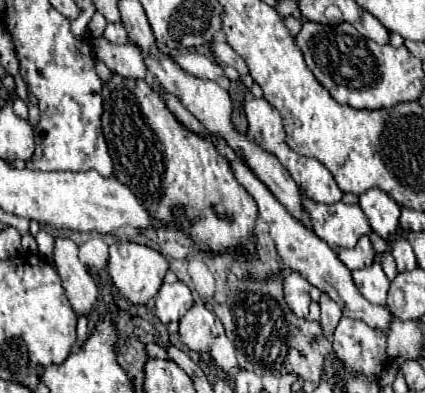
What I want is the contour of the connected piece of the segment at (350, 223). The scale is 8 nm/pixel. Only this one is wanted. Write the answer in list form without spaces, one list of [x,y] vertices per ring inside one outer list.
[[[300,189],[302,207],[310,217],[310,229],[332,249],[352,249],[360,237],[370,235],[368,217],[358,205],[316,203]]]

